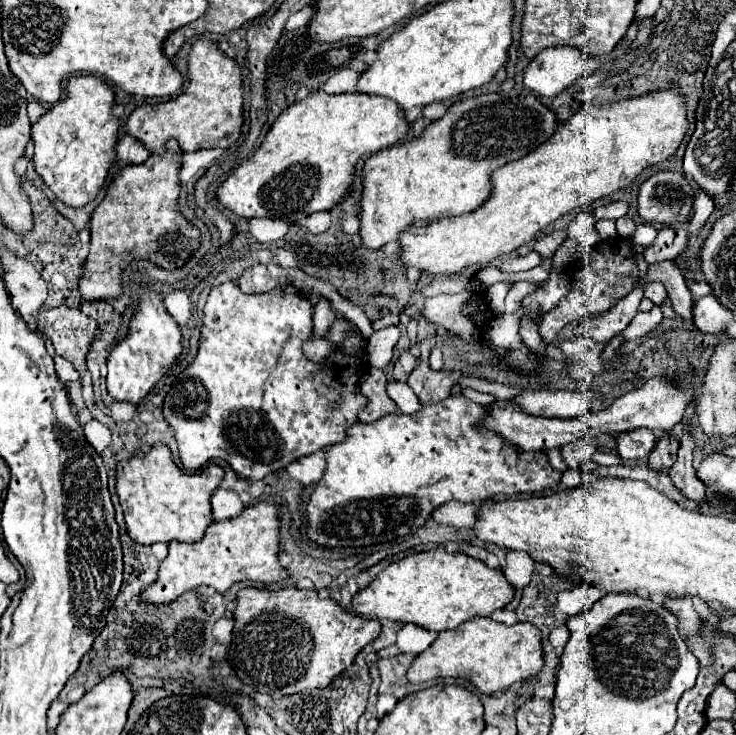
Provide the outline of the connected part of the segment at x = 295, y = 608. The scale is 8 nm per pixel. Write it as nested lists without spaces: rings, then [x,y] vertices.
[[[245,587],[237,595],[237,609],[235,609],[235,627],[233,639],[227,653],[229,665],[235,669],[241,681],[255,687],[261,693],[279,697],[291,695],[315,687],[327,687],[337,675],[347,671],[357,653],[371,641],[375,641],[381,633],[381,623],[377,619],[367,619],[361,615],[353,615],[337,605],[331,597],[321,599],[313,589],[297,589],[297,587],[283,587],[283,589],[267,589],[267,587]]]

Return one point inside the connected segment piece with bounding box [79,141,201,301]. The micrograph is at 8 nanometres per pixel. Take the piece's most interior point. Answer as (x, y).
(139, 218)

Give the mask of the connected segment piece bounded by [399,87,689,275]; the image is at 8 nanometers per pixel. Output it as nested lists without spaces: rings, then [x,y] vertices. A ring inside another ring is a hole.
[[[675,87],[651,91],[641,97],[631,97],[625,101],[605,103],[597,107],[585,105],[571,119],[567,119],[547,143],[543,143],[523,159],[499,167],[491,177],[493,193],[485,201],[485,205],[459,217],[437,219],[425,227],[405,229],[399,235],[401,259],[405,265],[419,267],[423,273],[429,275],[455,275],[465,269],[485,267],[493,259],[511,253],[513,249],[535,239],[535,235],[541,229],[545,229],[565,213],[591,205],[593,201],[623,189],[625,185],[635,181],[635,177],[643,169],[669,159],[681,145],[687,129],[689,123],[687,123],[685,95]]]

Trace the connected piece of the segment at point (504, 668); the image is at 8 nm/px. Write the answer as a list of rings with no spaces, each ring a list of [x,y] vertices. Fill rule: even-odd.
[[[475,617],[457,629],[441,631],[433,645],[415,657],[407,671],[407,679],[411,683],[425,683],[437,677],[463,677],[481,693],[493,695],[507,691],[517,681],[535,677],[543,665],[541,631],[533,623],[517,623],[509,627],[489,617]]]

